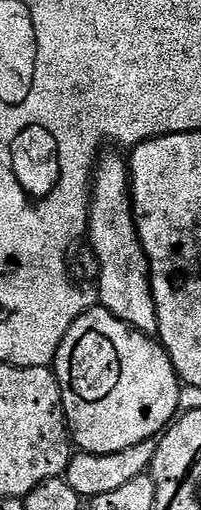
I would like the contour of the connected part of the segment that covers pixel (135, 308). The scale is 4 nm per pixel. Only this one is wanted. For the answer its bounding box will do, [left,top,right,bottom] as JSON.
[88,155,158,336]

